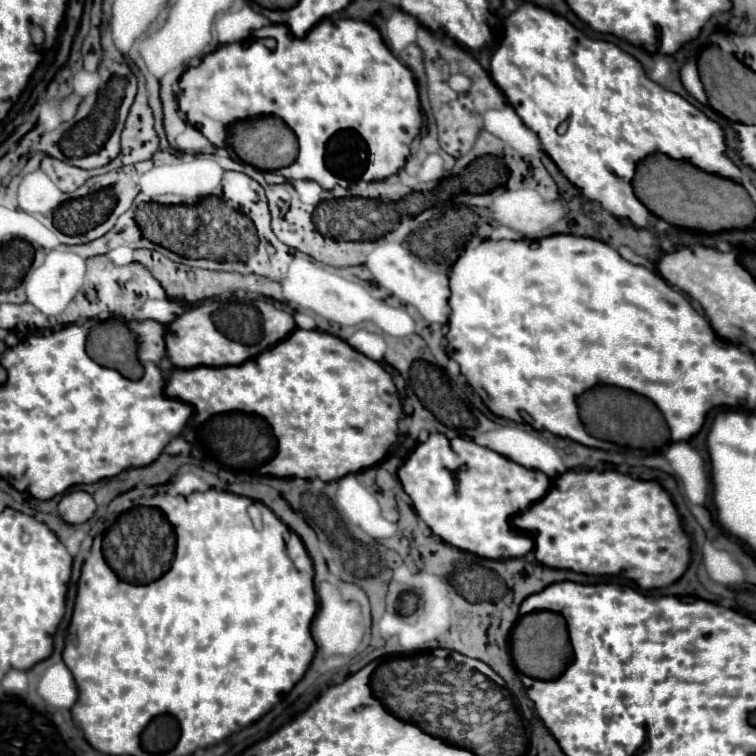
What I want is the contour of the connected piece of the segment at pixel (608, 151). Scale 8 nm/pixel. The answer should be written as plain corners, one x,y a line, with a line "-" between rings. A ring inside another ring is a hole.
523,4
507,16
503,40
497,44
491,56
491,78
503,90
509,104
515,108
527,128
539,136
545,152
553,158
567,180
573,182
585,198
599,202
603,210
617,218
629,220
637,228
653,232
673,230
673,226
669,226
665,220
651,214
631,188
635,164
643,160
643,156
651,156
651,152
663,152
673,160
687,160
697,168
703,168
703,172
741,182
743,186
751,184
725,154
725,132
715,120
705,116
697,106
679,94
669,92
649,80
641,62
623,52
617,44
591,40
571,26
563,16
557,16
549,10
-
559,126
565,126
565,130
561,132

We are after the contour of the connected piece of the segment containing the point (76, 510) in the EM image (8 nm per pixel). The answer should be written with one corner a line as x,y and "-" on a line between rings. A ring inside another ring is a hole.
75,490
75,492
69,492
61,498
57,510
65,522
83,524
95,514
97,506
95,506
95,500
91,494
83,492
83,490

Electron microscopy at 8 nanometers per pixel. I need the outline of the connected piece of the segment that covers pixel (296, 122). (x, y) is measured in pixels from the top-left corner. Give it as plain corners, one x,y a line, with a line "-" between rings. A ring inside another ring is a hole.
325,18
307,34
307,38
291,36
291,30
285,24
265,26
255,30
251,38
243,42
225,44
207,54
199,66
189,68
181,76
179,86
183,90
179,96
179,108
187,112
189,124
197,128
213,146
227,148
231,158
237,156
227,144
227,126
255,116
281,118
297,134
299,156
293,166
281,168
277,174
285,176
287,180
313,180
325,190
333,190
335,186
347,188
359,180
375,182
395,176
405,166
409,146
421,132
423,124
413,72
391,54
375,26
351,18
-
263,38
275,38
277,50
267,50
261,42

